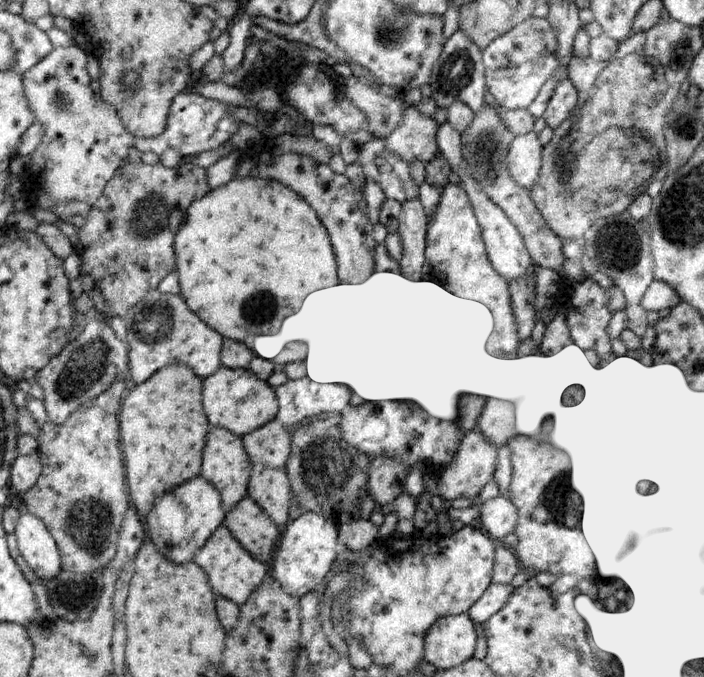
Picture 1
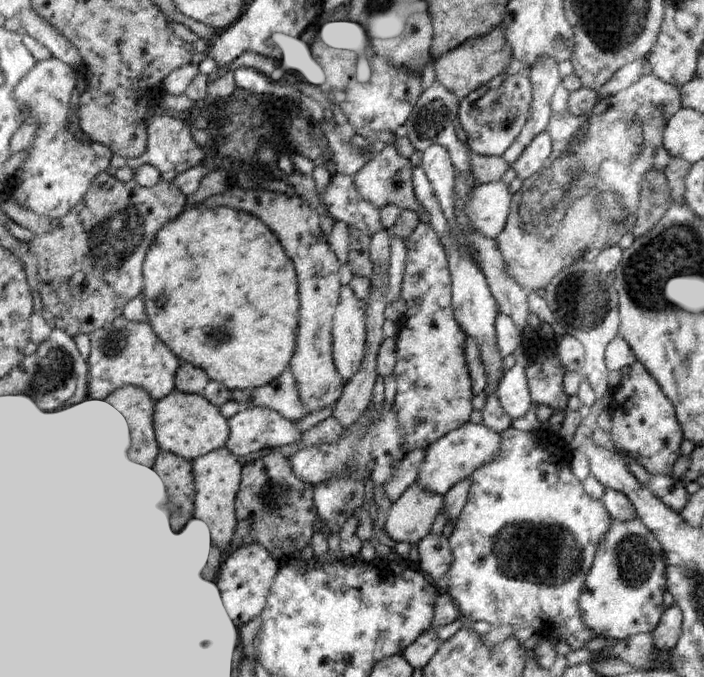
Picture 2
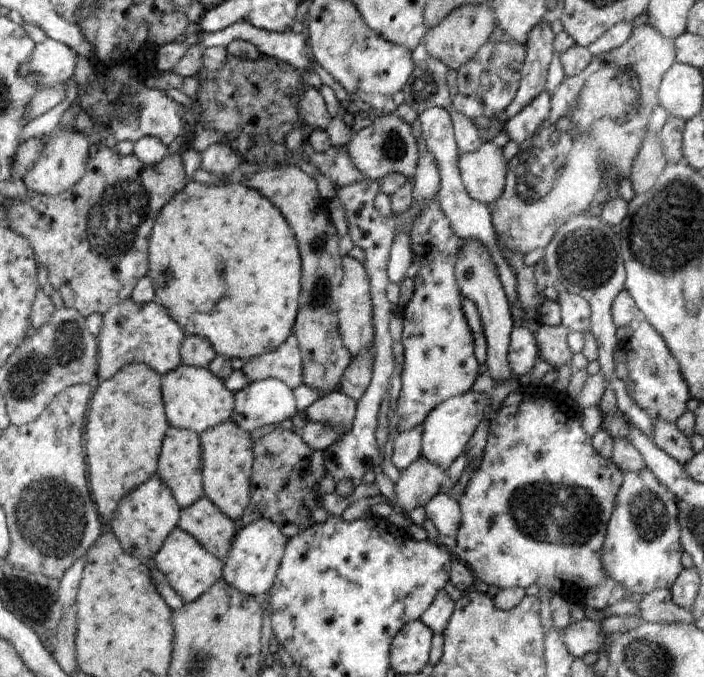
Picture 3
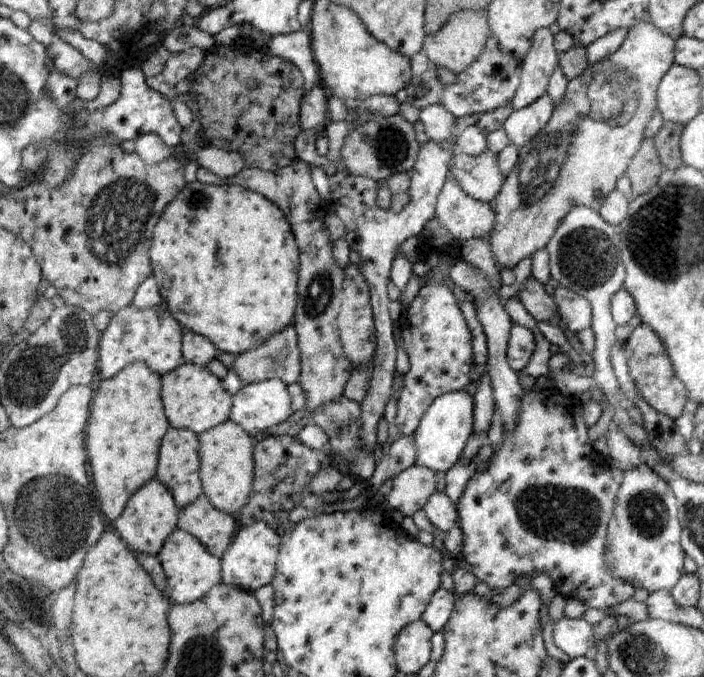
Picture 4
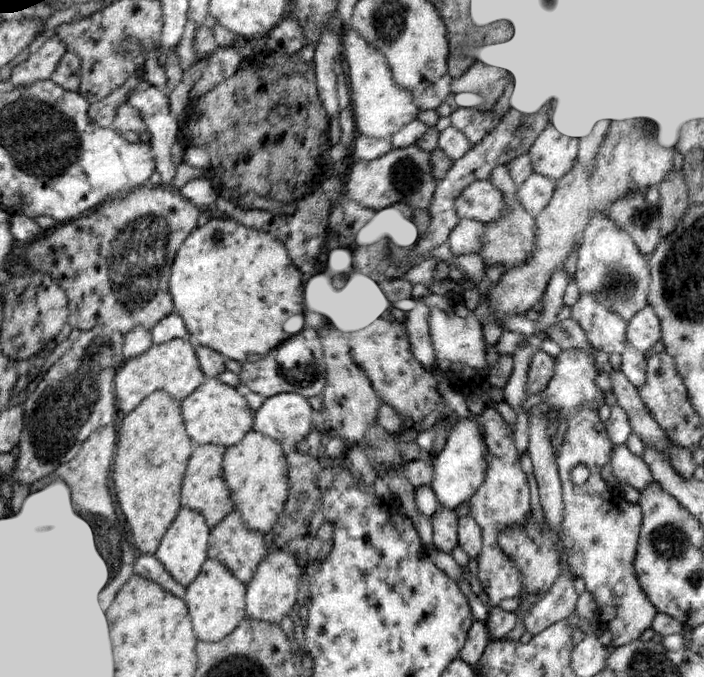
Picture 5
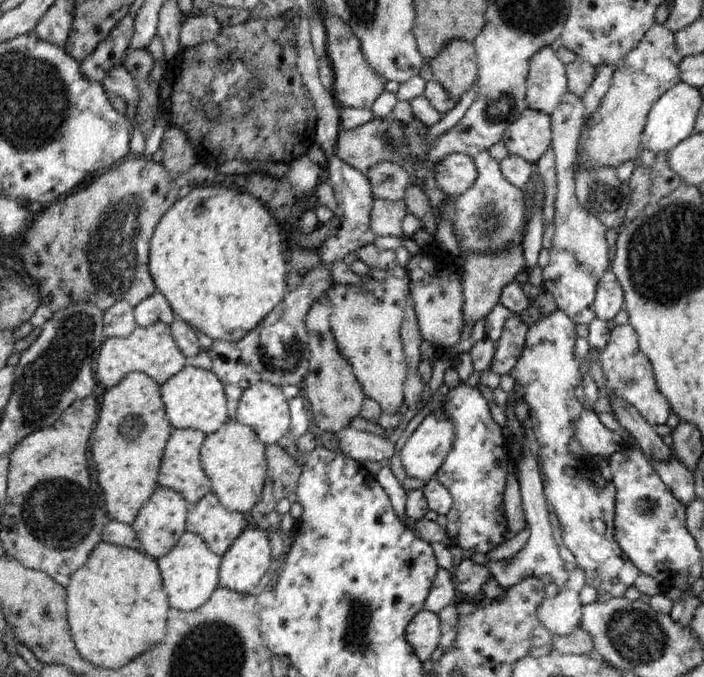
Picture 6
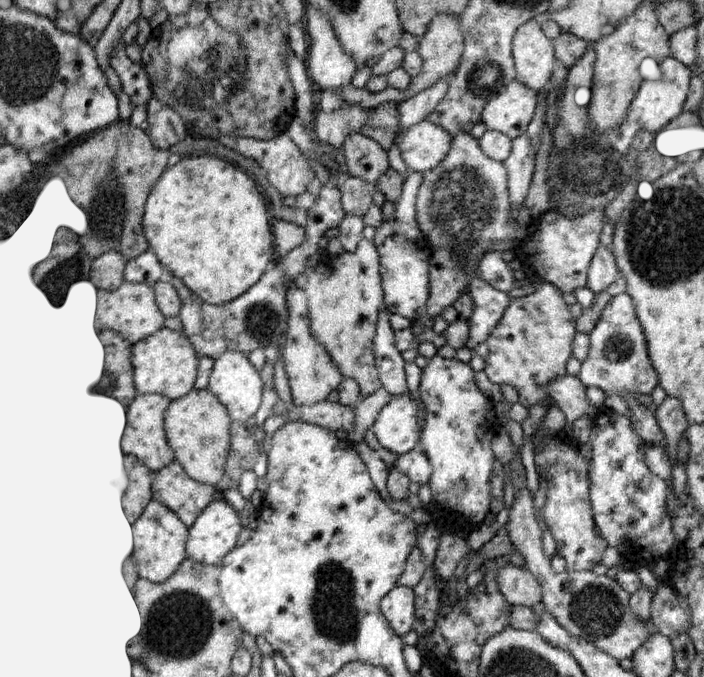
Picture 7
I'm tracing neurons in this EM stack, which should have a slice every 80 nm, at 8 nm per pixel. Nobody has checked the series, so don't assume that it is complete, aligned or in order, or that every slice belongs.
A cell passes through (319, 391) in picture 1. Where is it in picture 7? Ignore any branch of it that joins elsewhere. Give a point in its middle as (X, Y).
(234, 379)

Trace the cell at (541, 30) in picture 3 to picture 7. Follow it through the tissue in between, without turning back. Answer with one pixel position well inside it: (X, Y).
(533, 58)

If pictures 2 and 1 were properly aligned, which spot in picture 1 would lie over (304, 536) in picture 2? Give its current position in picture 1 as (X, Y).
(358, 502)

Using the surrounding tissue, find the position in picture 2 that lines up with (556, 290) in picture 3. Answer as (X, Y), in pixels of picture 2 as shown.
(551, 331)

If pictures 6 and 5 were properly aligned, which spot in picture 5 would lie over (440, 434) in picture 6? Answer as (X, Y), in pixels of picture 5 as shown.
(465, 461)

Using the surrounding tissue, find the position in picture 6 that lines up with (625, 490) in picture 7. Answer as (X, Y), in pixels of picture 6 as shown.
(652, 518)

